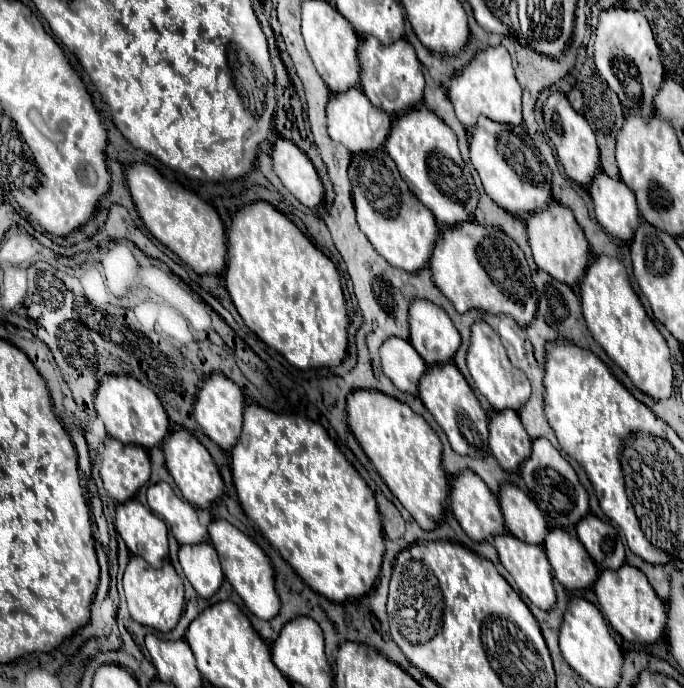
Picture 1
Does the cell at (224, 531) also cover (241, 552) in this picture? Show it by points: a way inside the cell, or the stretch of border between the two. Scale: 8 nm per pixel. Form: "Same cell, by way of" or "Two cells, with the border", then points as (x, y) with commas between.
Same cell, by way of (225, 542), (240, 553)

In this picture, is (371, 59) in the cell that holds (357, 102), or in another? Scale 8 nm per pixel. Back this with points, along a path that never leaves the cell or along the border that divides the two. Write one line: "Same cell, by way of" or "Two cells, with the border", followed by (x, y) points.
Two cells, with the border (359, 87), (376, 108), (384, 110), (385, 113), (391, 114), (391, 117), (394, 118)

